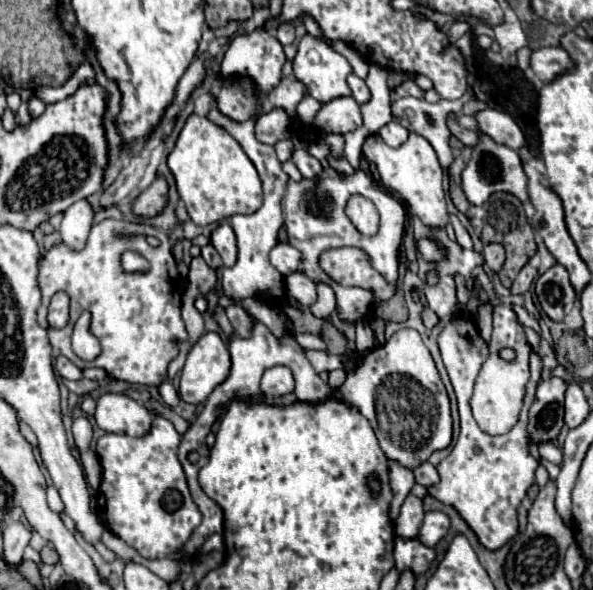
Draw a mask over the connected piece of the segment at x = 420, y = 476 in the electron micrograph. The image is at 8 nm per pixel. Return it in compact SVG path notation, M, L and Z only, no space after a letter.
M423 462L423 464L417 466L413 472L415 472L417 484L421 484L421 486L425 486L425 488L429 488L429 486L433 486L433 484L439 482L439 474L437 474L435 466L429 464L429 462Z

